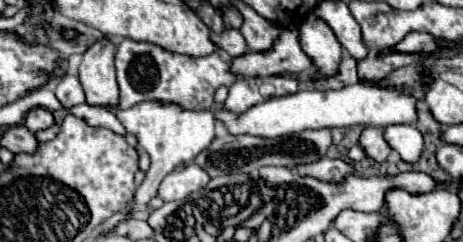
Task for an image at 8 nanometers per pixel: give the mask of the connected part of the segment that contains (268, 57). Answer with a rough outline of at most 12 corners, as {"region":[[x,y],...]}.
{"region":[[281,30],[269,50],[231,58],[235,76],[275,76],[309,68],[299,32]]}

